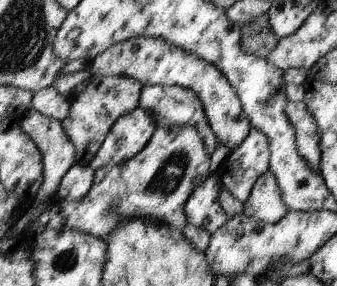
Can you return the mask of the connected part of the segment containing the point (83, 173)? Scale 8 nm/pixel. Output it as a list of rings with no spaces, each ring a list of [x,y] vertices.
[[[75,163],[63,176],[57,190],[57,197],[68,201],[81,200],[92,187],[94,169],[89,165]]]

